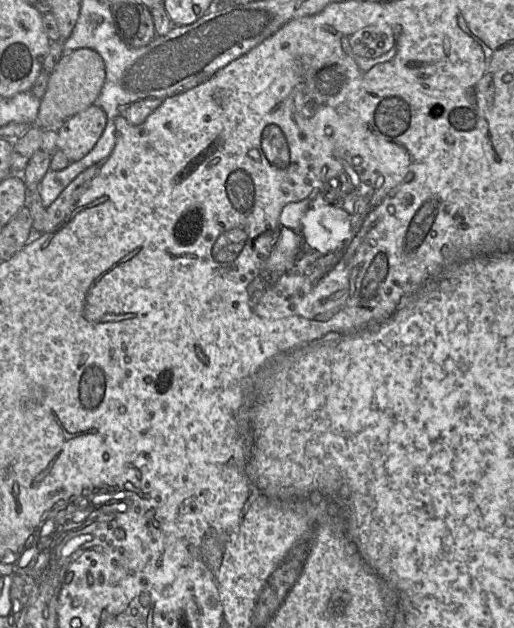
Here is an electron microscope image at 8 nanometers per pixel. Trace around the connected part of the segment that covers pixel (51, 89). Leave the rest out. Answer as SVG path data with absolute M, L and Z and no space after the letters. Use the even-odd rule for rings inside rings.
M78 48L64 54L50 74L45 94L36 118L36 125L43 130L56 130L71 116L97 104L105 82L105 64L101 55L91 48Z

